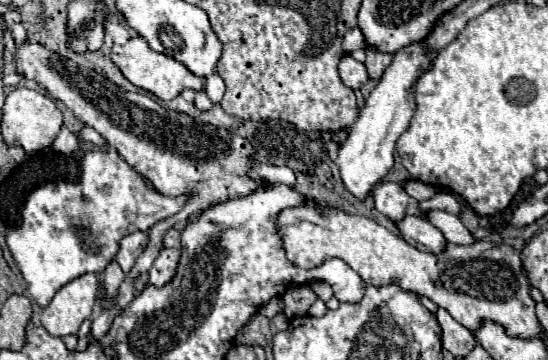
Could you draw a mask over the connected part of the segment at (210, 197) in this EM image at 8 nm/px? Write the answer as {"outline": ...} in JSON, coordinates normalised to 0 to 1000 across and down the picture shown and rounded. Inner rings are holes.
{"outline":[[[40,122],[29,139],[29,183],[33,200],[55,222],[73,228],[95,267],[109,272],[139,328],[146,328],[153,344],[168,350],[175,367],[182,367],[197,400],[255,483],[270,489],[281,511],[281,522],[299,539],[299,544],[347,544],[339,556],[339,578],[332,578],[325,594],[285,617],[270,639],[270,683],[263,700],[252,711],[245,744],[234,756],[230,778],[223,783],[215,806],[215,833],[212,833],[212,867],[204,878],[182,872],[168,894],[164,911],[164,956],[179,950],[201,911],[201,894],[212,872],[219,872],[237,833],[245,828],[245,800],[241,778],[270,756],[281,717],[296,694],[296,661],[299,650],[325,617],[339,611],[347,600],[361,600],[376,578],[394,572],[398,561],[423,556],[434,544],[460,539],[474,522],[485,522],[489,511],[474,494],[456,494],[456,461],[460,461],[460,433],[464,411],[453,383],[434,378],[423,361],[394,356],[383,344],[354,344],[354,333],[339,317],[318,317],[307,311],[299,294],[281,283],[270,267],[259,261],[237,261],[230,250],[212,244],[201,233],[190,211],[179,211],[172,194],[150,189],[135,178],[131,167],[113,167],[106,150],[84,139],[77,122]]]}

